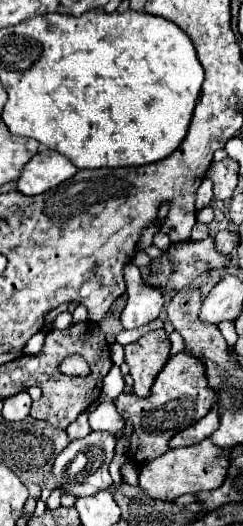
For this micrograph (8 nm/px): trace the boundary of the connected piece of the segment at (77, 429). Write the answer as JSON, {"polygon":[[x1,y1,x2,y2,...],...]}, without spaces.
{"polygon":[[83,412,73,424,67,426,67,436,69,436,71,440,81,440,81,438,85,438,89,432,91,432,91,428,89,428,89,422,87,422,87,412]]}

